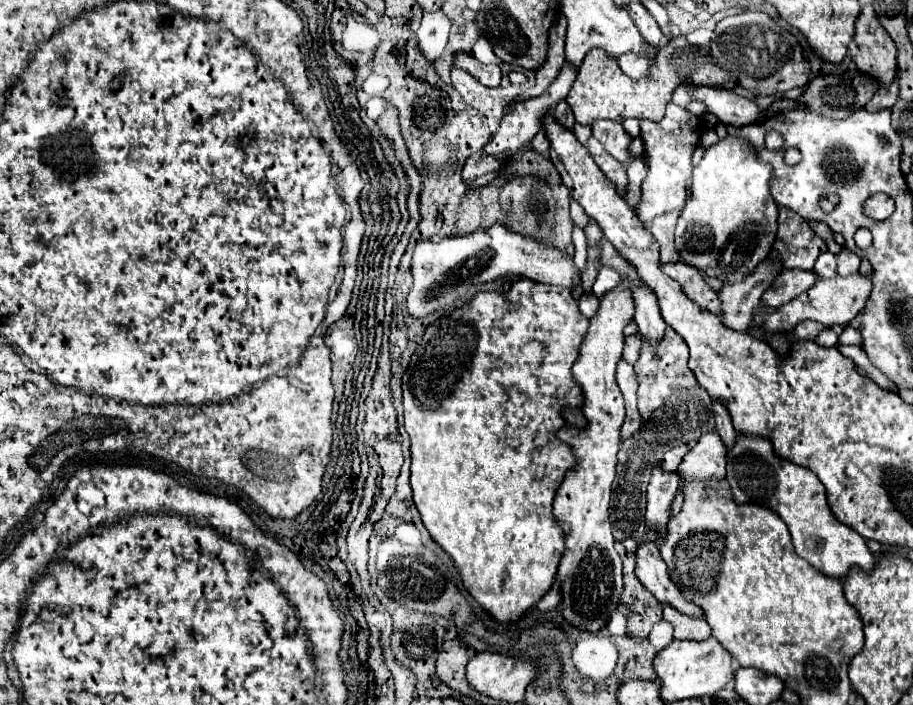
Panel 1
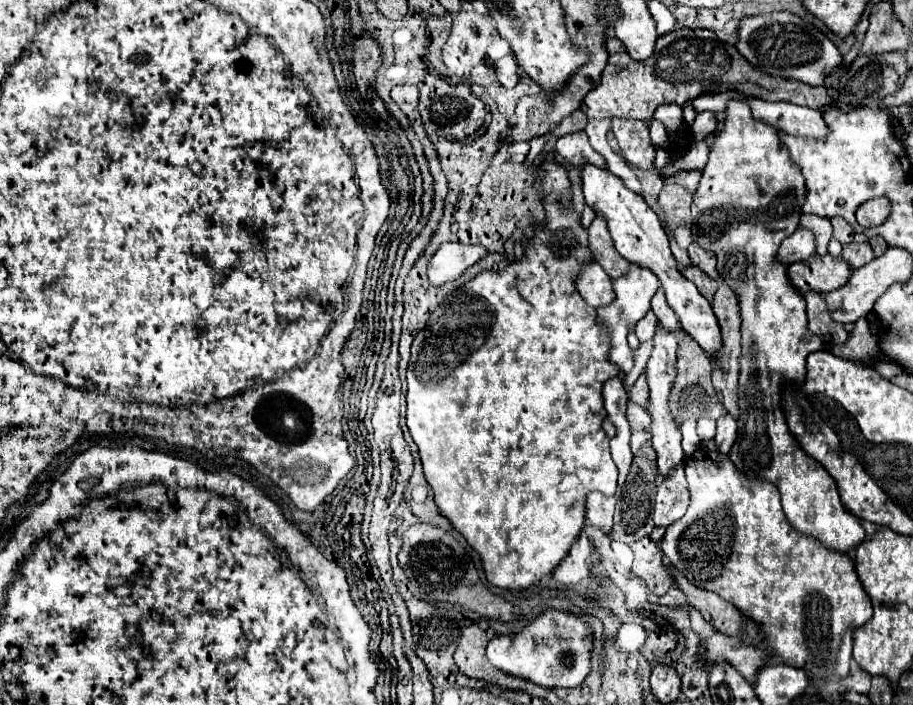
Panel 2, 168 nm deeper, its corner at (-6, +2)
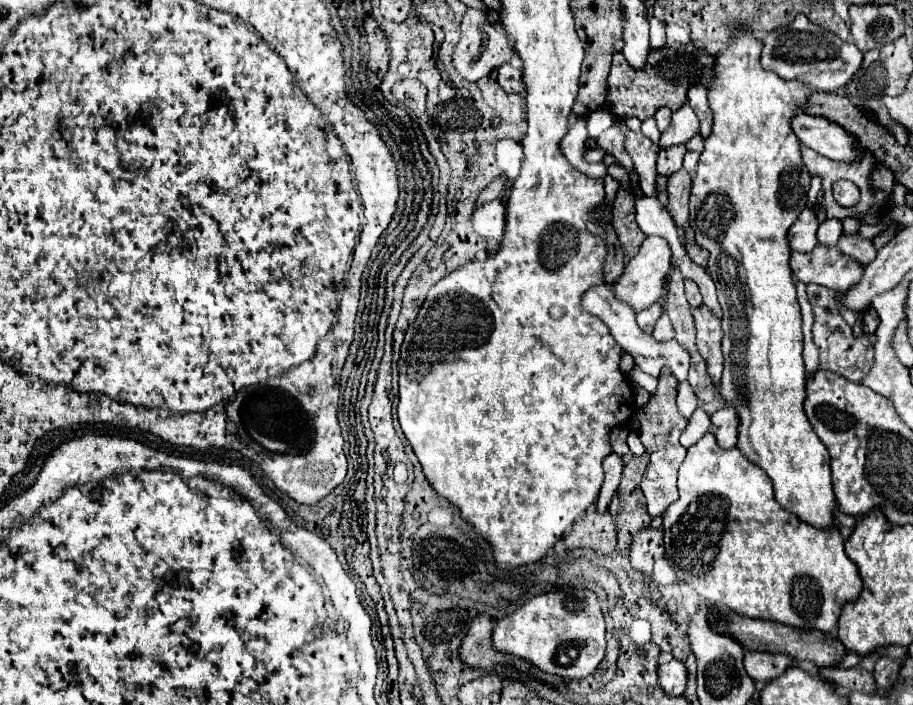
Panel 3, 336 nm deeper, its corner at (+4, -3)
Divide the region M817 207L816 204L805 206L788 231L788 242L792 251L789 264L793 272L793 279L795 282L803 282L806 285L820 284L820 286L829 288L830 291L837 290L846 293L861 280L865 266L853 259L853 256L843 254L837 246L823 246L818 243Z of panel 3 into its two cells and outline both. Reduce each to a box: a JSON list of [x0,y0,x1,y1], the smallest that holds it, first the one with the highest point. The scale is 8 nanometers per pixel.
[[788,204,819,252],[789,243,865,293]]

